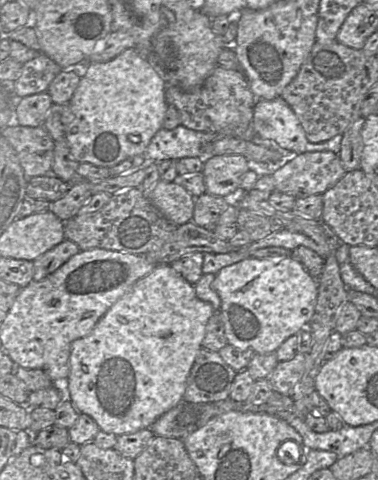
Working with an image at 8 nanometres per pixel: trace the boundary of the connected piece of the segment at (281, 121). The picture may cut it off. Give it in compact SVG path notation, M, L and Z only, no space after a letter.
M282 97L256 102L253 136L273 142L288 155L321 151L339 155L342 141L342 135L336 135L322 143L309 142L297 116Z

